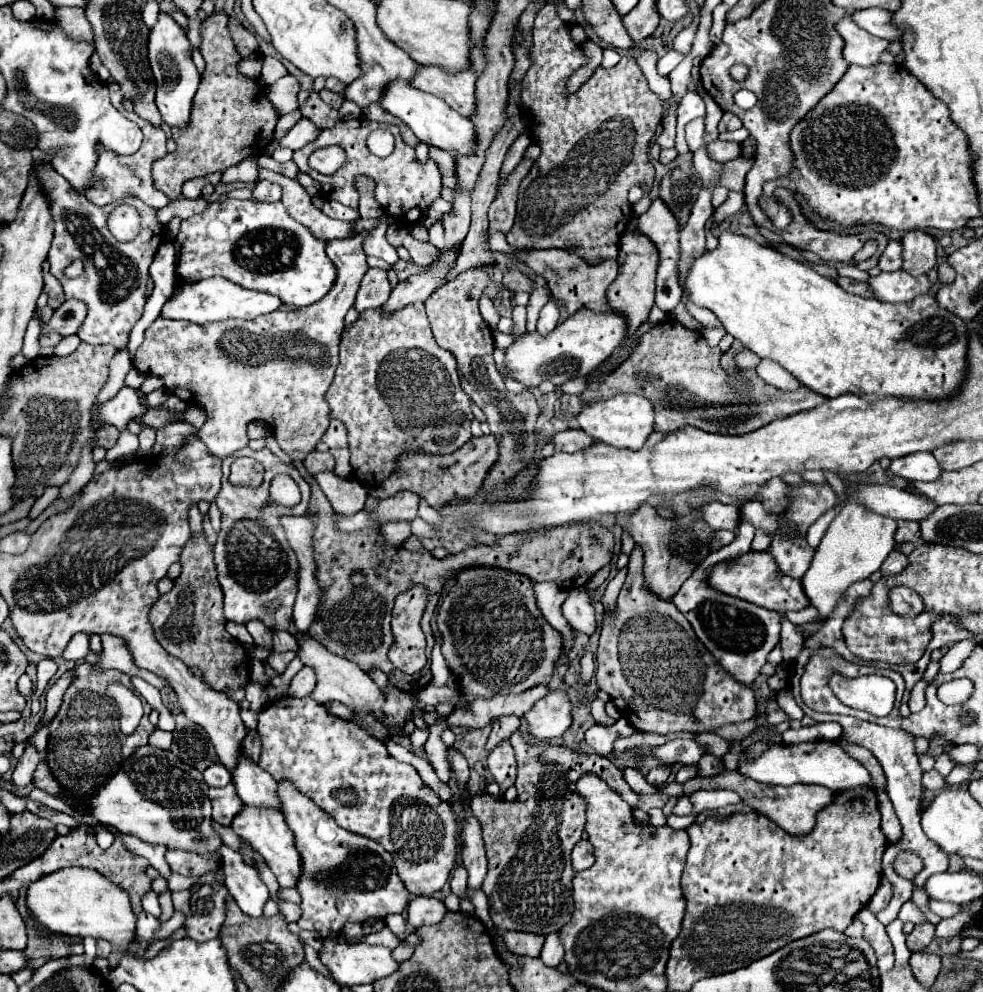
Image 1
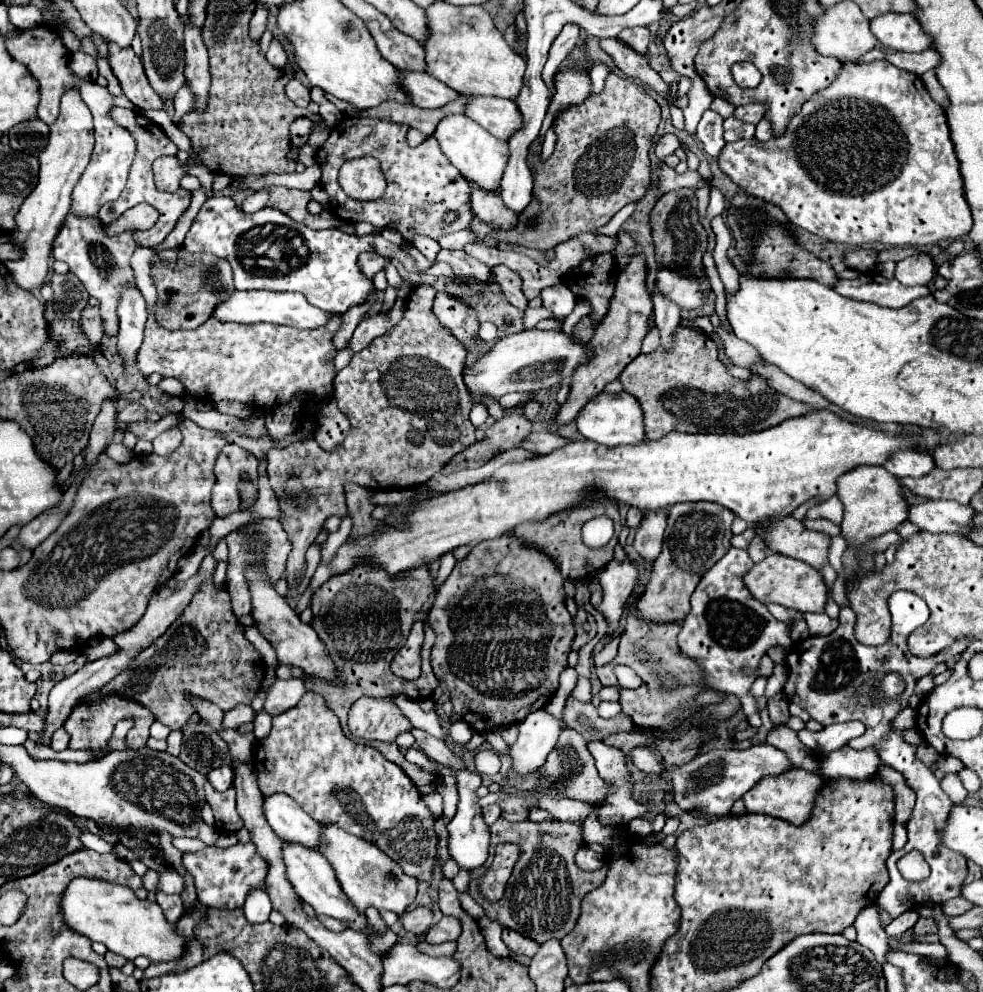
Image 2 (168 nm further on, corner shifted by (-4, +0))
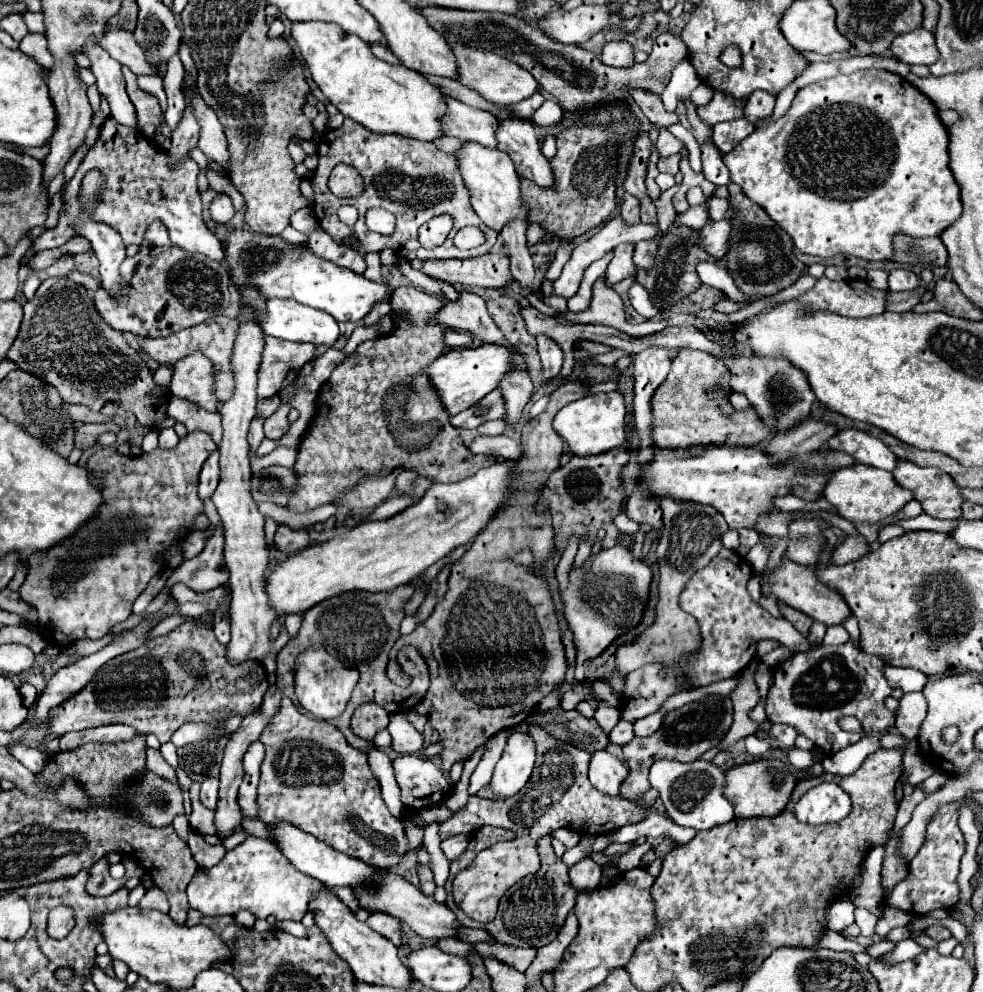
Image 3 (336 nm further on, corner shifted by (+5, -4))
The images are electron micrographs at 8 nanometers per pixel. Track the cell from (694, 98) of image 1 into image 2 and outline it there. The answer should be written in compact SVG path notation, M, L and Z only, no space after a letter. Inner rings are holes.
M706 109L698 123L696 137L702 141L704 151L710 157L718 157L720 149L726 145L726 141L722 137L722 123L724 123L724 119L718 113L714 113L712 109Z

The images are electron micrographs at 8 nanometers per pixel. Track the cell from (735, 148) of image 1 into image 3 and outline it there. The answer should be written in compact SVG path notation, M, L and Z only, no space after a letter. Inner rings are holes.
M865 69L865 71L851 73L851 75L837 75L837 77L803 87L795 95L793 105L781 119L777 119L761 129L755 129L733 151L723 155L723 163L731 173L731 181L737 183L749 199L753 199L757 205L761 205L767 211L767 215L783 231L787 231L787 235L793 239L795 247L801 253L823 257L823 259L835 257L839 253L847 253L847 255L855 255L855 257L861 257L867 261L877 261L877 259L885 261L889 257L889 251L893 251L893 235L897 231L905 231L907 235L913 235L913 237L939 237L945 231L945 227L953 225L957 221L957 217L961 215L961 207L959 207L961 189L949 169L949 149L947 147L949 147L947 127L941 123L939 109L929 97L925 97L917 87L903 81L901 75L895 75L889 71Z

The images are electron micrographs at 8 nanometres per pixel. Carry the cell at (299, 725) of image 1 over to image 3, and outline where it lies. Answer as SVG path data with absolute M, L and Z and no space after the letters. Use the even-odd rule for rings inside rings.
M283 697L279 711L269 719L267 727L259 735L259 741L265 745L265 759L261 763L257 803L259 819L265 825L275 825L281 821L291 823L329 847L379 869L395 867L405 857L407 837L403 825L389 813L385 801L381 799L381 787L369 769L367 753L351 747L337 727L329 721L315 721L313 717L299 713L293 701Z

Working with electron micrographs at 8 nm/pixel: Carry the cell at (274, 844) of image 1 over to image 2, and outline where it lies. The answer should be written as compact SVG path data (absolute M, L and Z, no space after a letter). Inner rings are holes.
M282 841L282 855L284 855L286 875L288 875L290 883L294 885L298 897L314 907L316 915L330 915L330 917L334 917L334 919L348 921L348 923L350 923L350 929L368 933L368 937L370 937L370 941L372 941L372 947L378 951L378 955L384 955L384 953L396 943L394 931L388 931L388 933L384 933L382 937L376 937L376 935L372 935L372 933L366 929L366 917L364 917L362 913L358 913L358 911L352 907L352 903L346 899L346 895L344 895L342 889L340 889L340 883L336 881L334 869L330 867L330 863L326 863L326 859L324 859L318 851L312 851L312 849L308 849L308 847L302 847L300 843Z

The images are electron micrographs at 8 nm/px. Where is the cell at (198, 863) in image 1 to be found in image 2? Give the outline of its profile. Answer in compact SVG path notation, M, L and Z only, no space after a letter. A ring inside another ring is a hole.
M238 843L228 849L220 847L206 847L198 853L184 853L182 855L184 869L194 877L194 885L198 891L198 899L204 905L218 907L218 909L236 909L244 905L244 899L252 887L264 889L264 875L266 863L262 863L260 855L256 853L254 843Z

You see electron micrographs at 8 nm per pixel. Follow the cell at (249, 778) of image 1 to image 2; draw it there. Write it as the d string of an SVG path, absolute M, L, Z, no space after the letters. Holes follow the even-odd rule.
M272 793L264 795L264 817L274 829L274 833L292 843L302 843L310 849L318 849L320 843L320 823L314 821L290 795Z

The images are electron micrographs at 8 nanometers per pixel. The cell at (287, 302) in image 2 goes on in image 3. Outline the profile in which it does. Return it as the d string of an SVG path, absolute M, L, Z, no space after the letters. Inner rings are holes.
M271 297L267 301L267 317L261 319L261 327L263 327L265 335L279 337L279 339L285 339L285 341L295 341L295 343L313 343L313 345L331 347L339 339L337 321L329 313L325 313L321 309L301 305L293 299Z

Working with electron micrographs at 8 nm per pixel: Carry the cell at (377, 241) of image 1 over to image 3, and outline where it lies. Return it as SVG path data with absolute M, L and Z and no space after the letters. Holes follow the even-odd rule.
M235 229L229 233L229 243L225 247L225 263L231 267L233 283L241 289L243 285L253 283L265 297L291 297L309 307L325 307L329 315L337 321L359 323L379 301L391 301L393 287L380 285L359 275L339 267L331 261L315 257L307 247L299 253L289 243L281 241L281 237L257 235L253 231Z

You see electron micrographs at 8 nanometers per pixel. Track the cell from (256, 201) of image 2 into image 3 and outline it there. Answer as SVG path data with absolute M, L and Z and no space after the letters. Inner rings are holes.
M217 195L213 201L211 201L211 217L215 223L219 225L225 225L233 215L235 215L235 209L231 205L231 199L227 195Z

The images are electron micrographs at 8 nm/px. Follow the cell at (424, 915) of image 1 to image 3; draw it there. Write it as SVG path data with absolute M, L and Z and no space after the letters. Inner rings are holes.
M371 913L371 917L367 919L367 925L377 931L379 935L387 937L389 941L393 941L397 947L403 945L403 937L401 937L401 923L399 919L387 915L387 913Z

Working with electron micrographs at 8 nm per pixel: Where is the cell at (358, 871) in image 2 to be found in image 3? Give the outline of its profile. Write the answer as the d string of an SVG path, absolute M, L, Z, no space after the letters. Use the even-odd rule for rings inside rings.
M379 871L381 881L377 885L377 889L373 893L365 893L365 891L355 891L359 897L359 905L369 909L369 911L383 911L389 913L393 917L397 917L399 921L407 923L419 937L429 939L433 943L441 941L441 939L459 939L459 929L461 923L457 921L455 913L445 905L445 903L437 903L433 897L423 895L415 885L411 885L409 881L405 881L401 875L397 873L387 873L387 871Z

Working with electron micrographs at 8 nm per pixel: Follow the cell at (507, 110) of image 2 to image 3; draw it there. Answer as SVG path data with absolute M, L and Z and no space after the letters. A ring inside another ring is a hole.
M509 119L501 123L501 131L497 131L499 149L505 151L515 163L517 175L529 181L535 181L539 187L551 189L555 183L555 175L547 157L541 153L541 145L535 137L533 127L521 119Z

